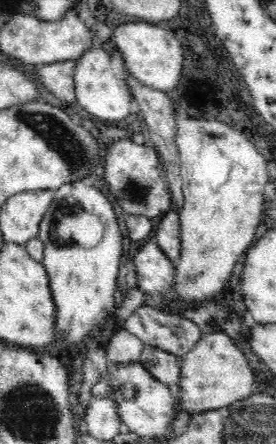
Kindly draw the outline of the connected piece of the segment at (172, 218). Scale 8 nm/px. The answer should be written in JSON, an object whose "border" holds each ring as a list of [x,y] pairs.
{"border":[[[168,210],[161,218],[158,228],[156,228],[154,240],[156,240],[162,252],[170,258],[174,266],[178,266],[182,251],[178,210]]]}

